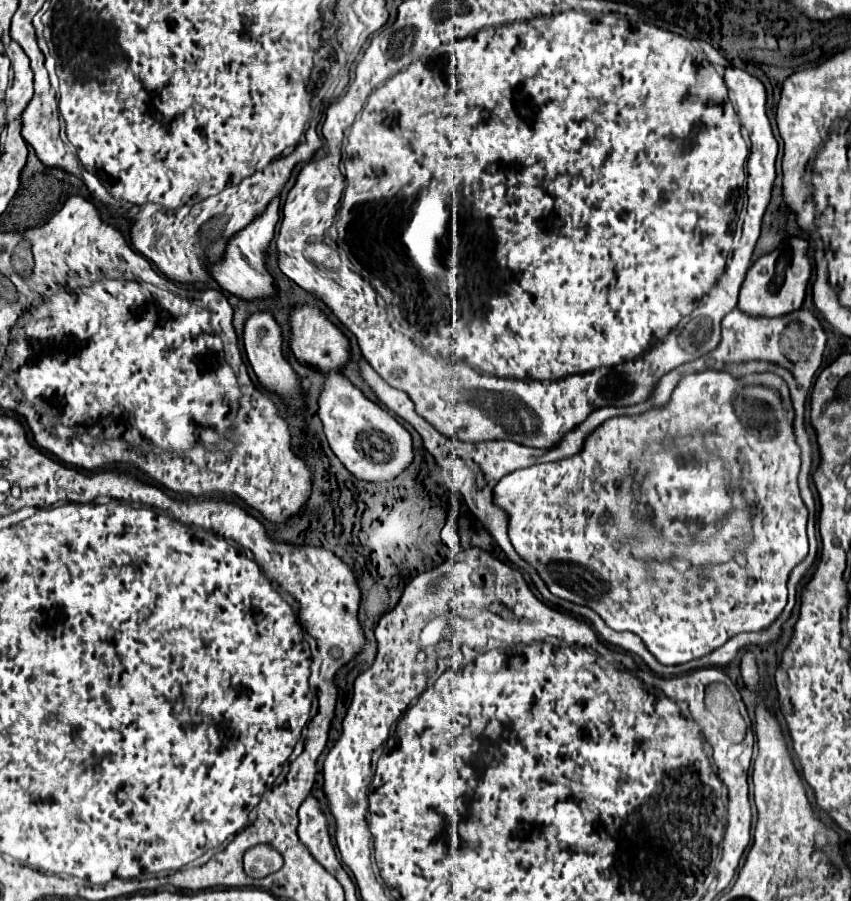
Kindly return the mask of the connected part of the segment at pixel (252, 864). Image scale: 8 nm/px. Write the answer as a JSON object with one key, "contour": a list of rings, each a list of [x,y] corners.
{"contour":[[[268,844],[250,847],[244,853],[244,871],[246,875],[256,877],[256,879],[278,871],[283,863],[281,854]]]}

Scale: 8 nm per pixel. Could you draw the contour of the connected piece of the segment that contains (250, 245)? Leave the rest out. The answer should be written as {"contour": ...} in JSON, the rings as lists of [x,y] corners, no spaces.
{"contour":[[[274,199],[268,209],[256,219],[252,221],[244,231],[236,233],[226,249],[226,255],[220,263],[210,267],[212,277],[218,281],[218,285],[244,299],[244,301],[254,301],[254,299],[266,299],[266,297],[274,297],[276,289],[274,289],[274,277],[268,273],[266,269],[266,259],[268,259],[268,247],[270,241],[274,239],[274,227],[278,223],[278,199]]]}

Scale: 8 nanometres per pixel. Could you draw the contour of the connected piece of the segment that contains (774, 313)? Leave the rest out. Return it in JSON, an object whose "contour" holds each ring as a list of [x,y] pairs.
{"contour":[[[792,237],[790,241],[782,241],[776,251],[760,257],[746,275],[738,309],[748,317],[784,317],[800,309],[810,279],[810,261],[806,257],[806,249],[808,243],[804,239]]]}

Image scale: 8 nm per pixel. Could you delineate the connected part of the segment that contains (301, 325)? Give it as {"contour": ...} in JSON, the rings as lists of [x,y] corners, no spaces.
{"contour":[[[310,305],[294,307],[290,313],[290,327],[292,327],[290,347],[302,365],[308,365],[308,367],[312,367],[324,375],[344,369],[344,365],[350,359],[350,341],[346,339],[346,335],[338,327],[334,327],[322,315],[320,309],[310,307]]]}

